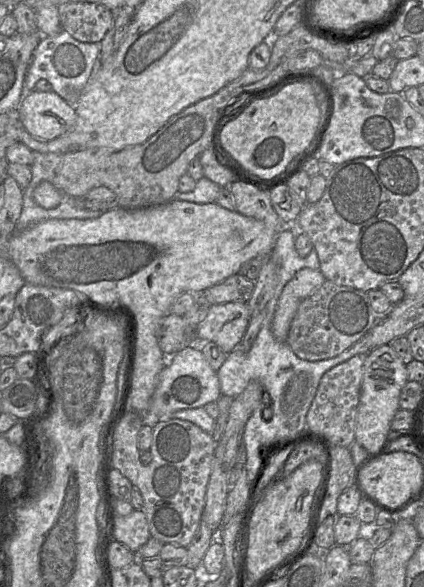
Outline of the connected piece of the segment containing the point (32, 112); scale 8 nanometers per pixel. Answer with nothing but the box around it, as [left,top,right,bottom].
[18,89,76,141]

